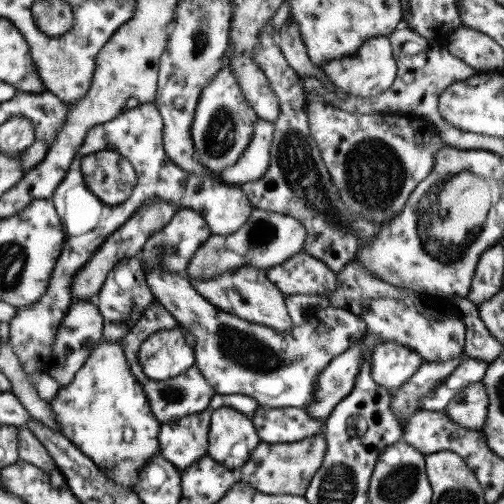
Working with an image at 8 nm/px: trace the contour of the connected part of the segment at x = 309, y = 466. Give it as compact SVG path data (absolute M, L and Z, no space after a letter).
M314 436L298 443L261 443L252 452L251 458L237 473L238 480L246 481L252 488L268 495L302 496L307 492L312 477L322 465L326 451L325 437Z

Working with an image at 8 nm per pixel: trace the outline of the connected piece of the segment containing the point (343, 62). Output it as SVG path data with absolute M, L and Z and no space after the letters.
M388 36L368 38L356 52L346 55L346 58L340 58L340 60L330 60L320 67L338 89L345 91L348 95L366 98L379 96L388 91L397 75L396 59Z

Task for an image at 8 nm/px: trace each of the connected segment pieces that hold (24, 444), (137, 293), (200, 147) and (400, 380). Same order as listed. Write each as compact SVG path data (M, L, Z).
M26 426L17 430L17 448L19 460L34 464L45 472L53 472L56 466L47 449L38 441Z
M139 255L120 259L110 269L110 273L108 273L108 277L102 284L95 301L105 322L103 329L104 339L106 341L122 342L126 333L141 318L144 309L154 301L154 295L150 287L148 287L146 277L144 277L144 269L142 269Z
M230 65L217 72L213 80L210 80L202 90L192 120L192 140L194 151L203 165L206 165L214 174L230 168L241 158L242 152L248 148L254 124L258 122L259 116L250 107L250 103L244 99L241 87L238 85L237 76L230 69Z
M381 341L370 357L371 375L388 390L400 388L422 365L420 353L394 341Z

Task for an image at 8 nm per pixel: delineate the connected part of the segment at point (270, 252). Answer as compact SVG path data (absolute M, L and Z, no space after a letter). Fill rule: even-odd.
M253 209L248 221L234 234L210 235L196 254L184 273L186 278L210 279L238 267L253 266L269 269L282 264L300 251L304 251L306 230L293 216L283 215L266 209Z

